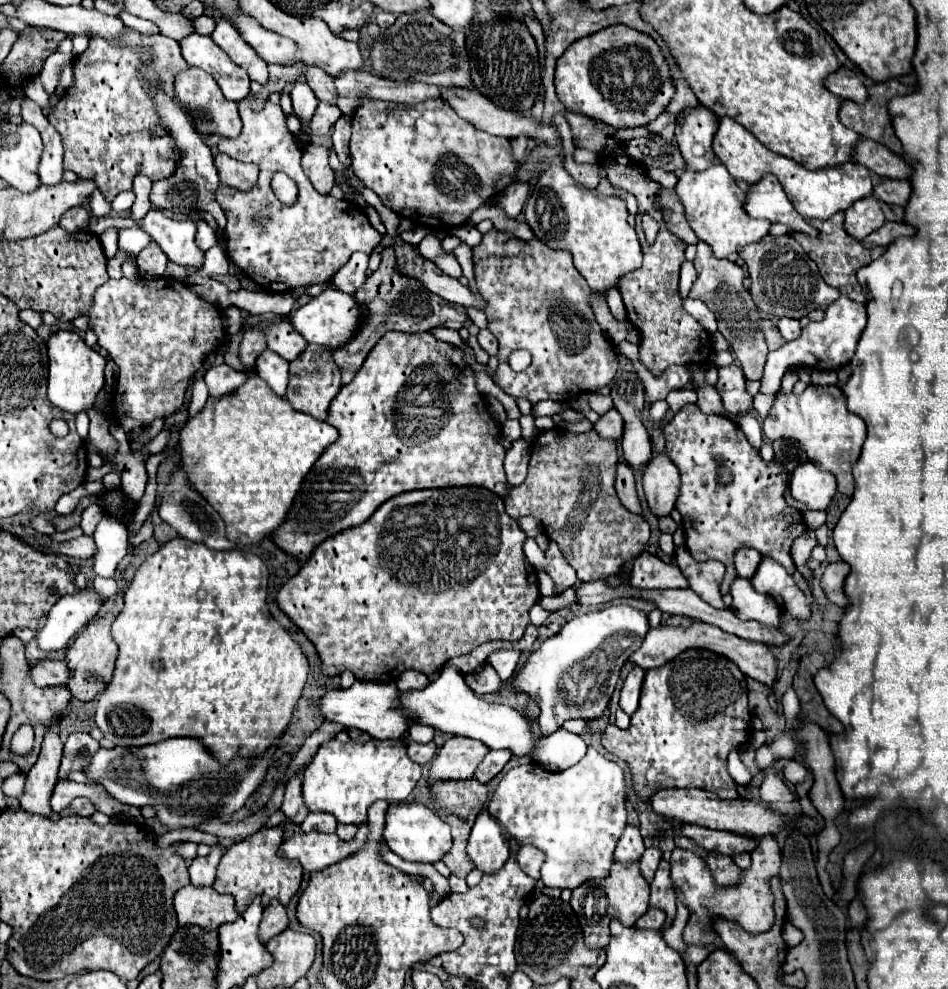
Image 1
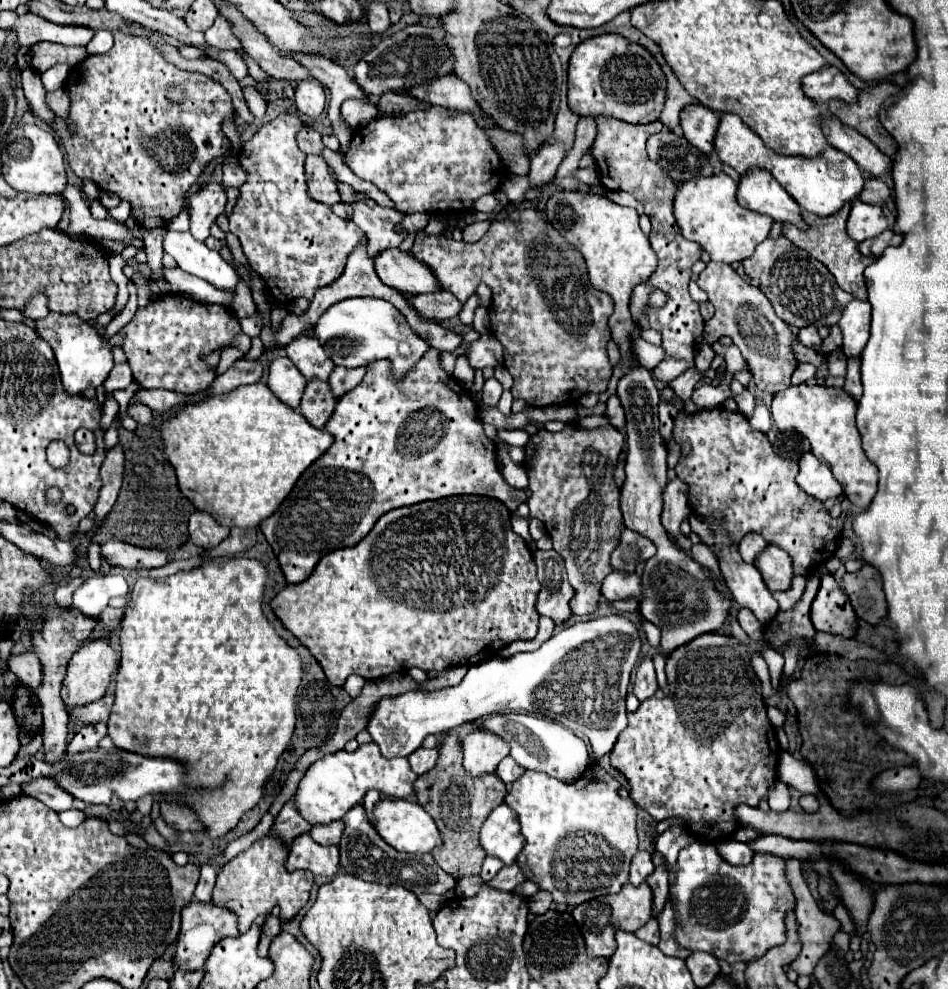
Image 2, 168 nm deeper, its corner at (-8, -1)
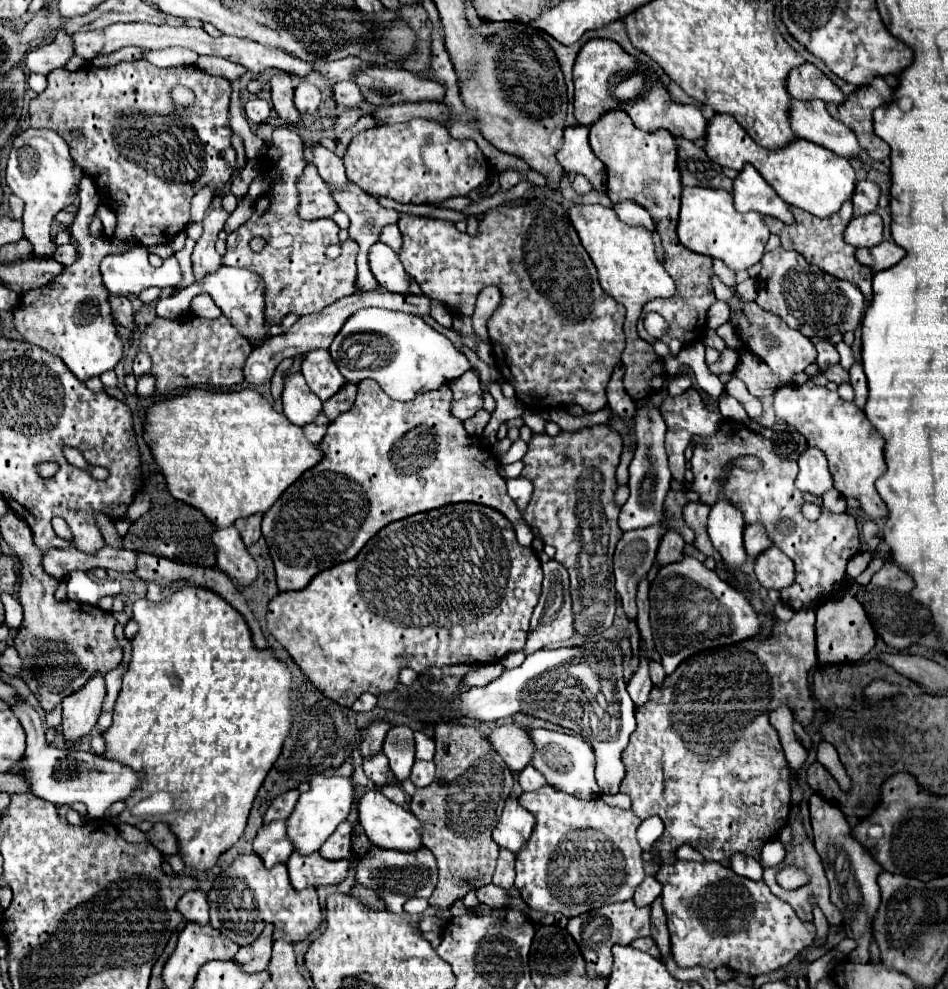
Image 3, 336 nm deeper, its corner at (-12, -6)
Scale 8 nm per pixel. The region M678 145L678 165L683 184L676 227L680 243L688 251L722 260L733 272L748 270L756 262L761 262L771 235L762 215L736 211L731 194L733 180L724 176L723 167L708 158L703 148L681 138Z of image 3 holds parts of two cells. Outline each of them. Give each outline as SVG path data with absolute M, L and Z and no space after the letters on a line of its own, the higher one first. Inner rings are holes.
M678 139L678 165L681 175L681 182L683 187L708 187L719 190L726 190L726 192L733 192L733 180L724 176L722 168L711 158L708 158L703 148L694 144L690 140Z
M683 187L679 216L676 227L678 240L688 251L722 260L733 272L748 270L756 262L761 262L771 235L769 228L759 213L736 211L732 194L726 190Z

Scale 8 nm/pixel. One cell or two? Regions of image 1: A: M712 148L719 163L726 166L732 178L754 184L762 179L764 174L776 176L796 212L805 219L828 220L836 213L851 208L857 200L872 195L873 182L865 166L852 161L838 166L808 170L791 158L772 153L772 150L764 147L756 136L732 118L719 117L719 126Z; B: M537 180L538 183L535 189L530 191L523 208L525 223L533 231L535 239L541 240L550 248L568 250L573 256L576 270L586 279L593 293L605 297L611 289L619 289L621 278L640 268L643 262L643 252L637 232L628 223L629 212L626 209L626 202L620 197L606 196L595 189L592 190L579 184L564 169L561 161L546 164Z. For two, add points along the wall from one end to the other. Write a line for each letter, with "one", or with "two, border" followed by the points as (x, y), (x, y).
A: one
B: one

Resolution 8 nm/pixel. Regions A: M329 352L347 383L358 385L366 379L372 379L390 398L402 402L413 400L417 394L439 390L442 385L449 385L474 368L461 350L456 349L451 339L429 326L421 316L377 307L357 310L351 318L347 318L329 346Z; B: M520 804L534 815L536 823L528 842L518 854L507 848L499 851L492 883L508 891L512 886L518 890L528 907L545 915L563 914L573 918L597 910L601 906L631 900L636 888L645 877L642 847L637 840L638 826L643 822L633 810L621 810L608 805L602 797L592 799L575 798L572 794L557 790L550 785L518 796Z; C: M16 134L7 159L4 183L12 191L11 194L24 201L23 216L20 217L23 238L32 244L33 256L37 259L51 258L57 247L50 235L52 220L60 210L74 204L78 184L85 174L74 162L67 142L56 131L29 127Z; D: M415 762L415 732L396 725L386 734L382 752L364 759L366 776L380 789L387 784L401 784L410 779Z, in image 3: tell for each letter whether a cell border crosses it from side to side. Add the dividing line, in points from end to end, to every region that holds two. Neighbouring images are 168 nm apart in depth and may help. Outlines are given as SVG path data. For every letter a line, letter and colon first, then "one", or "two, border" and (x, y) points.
A: one
B: two, border (515, 855), (514, 870), (513, 885)
C: one
D: two, border (383, 751), (388, 766), (395, 781)

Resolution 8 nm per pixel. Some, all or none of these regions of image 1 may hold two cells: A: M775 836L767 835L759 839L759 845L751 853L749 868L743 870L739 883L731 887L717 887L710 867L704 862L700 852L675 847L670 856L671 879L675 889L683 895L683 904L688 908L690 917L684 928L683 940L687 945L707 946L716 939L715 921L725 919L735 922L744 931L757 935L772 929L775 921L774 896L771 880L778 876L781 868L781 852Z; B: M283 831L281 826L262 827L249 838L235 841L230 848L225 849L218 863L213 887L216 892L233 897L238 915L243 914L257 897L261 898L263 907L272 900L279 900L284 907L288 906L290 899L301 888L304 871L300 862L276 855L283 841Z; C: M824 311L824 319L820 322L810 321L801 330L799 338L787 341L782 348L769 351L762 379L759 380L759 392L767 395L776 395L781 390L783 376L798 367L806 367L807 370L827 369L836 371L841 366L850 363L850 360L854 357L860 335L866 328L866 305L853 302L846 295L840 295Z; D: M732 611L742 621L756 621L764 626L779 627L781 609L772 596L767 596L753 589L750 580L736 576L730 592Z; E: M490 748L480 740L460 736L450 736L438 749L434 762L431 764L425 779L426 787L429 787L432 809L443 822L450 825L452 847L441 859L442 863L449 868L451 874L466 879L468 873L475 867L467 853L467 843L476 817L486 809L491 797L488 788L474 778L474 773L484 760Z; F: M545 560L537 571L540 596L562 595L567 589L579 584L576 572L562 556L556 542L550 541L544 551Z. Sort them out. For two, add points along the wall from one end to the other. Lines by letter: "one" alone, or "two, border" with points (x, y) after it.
A: one
B: one
C: one
D: one
E: two, border (472, 777), (467, 779), (440, 779), (429, 787)
F: two, border (538, 569), (542, 570), (553, 581), (557, 594)

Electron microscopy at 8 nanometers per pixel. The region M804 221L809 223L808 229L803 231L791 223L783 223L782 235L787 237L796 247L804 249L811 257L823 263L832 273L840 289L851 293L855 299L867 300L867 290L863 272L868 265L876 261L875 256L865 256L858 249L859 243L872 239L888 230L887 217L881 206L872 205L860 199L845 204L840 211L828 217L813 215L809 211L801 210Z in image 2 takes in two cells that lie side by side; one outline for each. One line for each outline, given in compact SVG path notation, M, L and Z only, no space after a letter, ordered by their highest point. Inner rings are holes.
M857 198L851 202L846 230L854 241L861 243L888 230L888 222L881 206Z
M851 203L845 204L840 211L828 217L813 215L809 211L801 210L804 221L809 223L808 229L803 231L791 223L783 223L782 235L787 237L796 247L804 249L811 257L823 263L832 273L840 289L851 293L855 299L867 300L867 290L863 272L868 265L876 261L875 256L865 256L858 249L859 243L854 241L846 230L847 219L851 211Z

